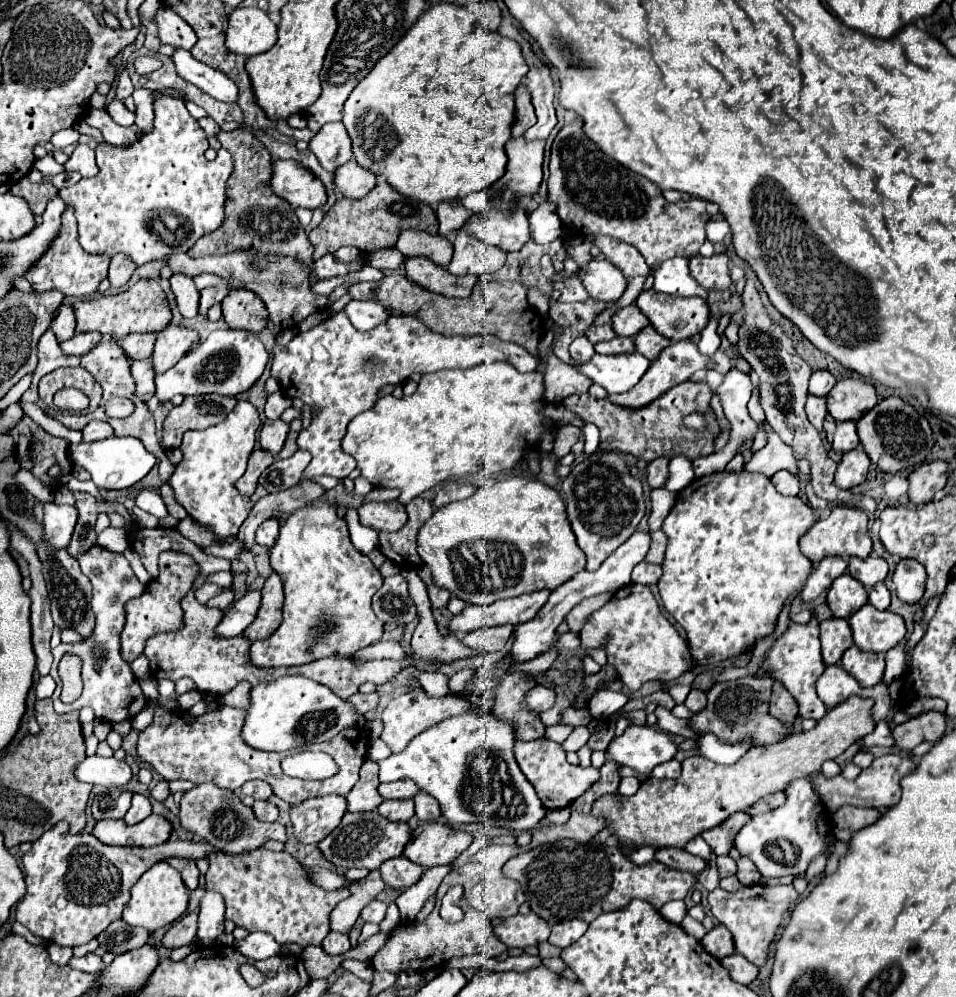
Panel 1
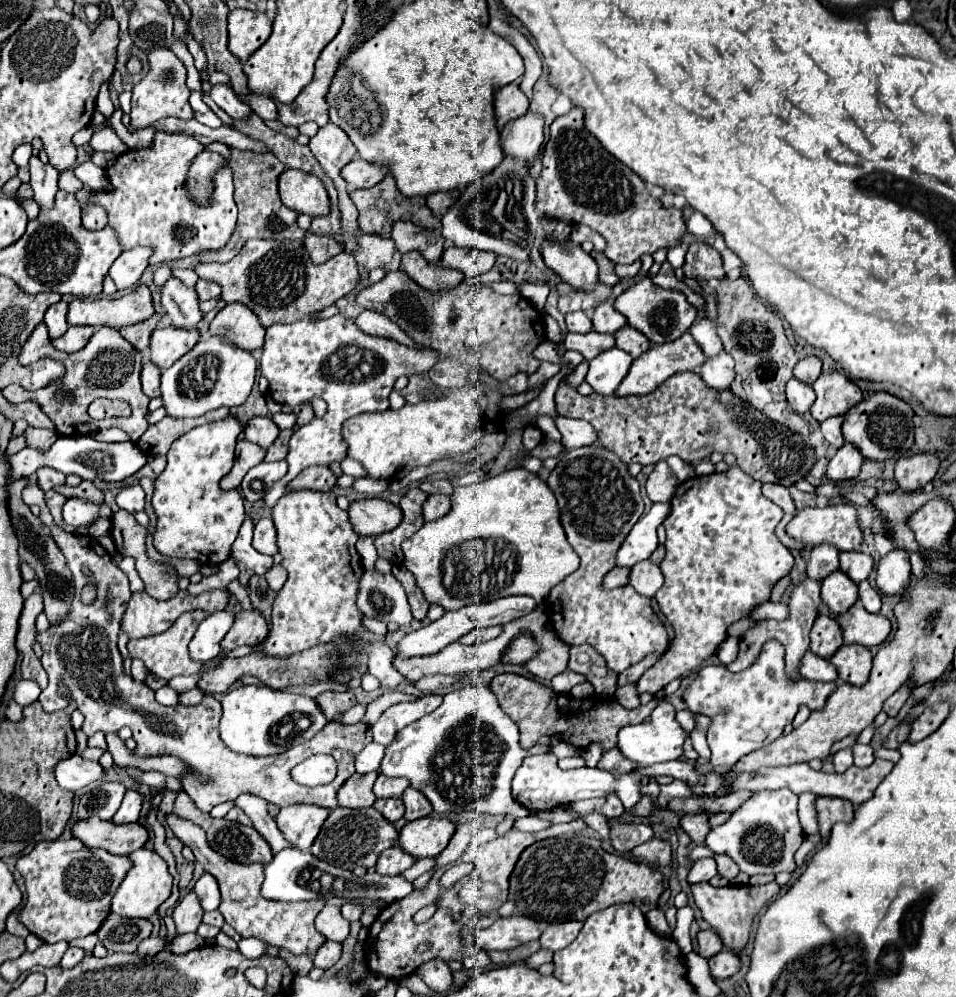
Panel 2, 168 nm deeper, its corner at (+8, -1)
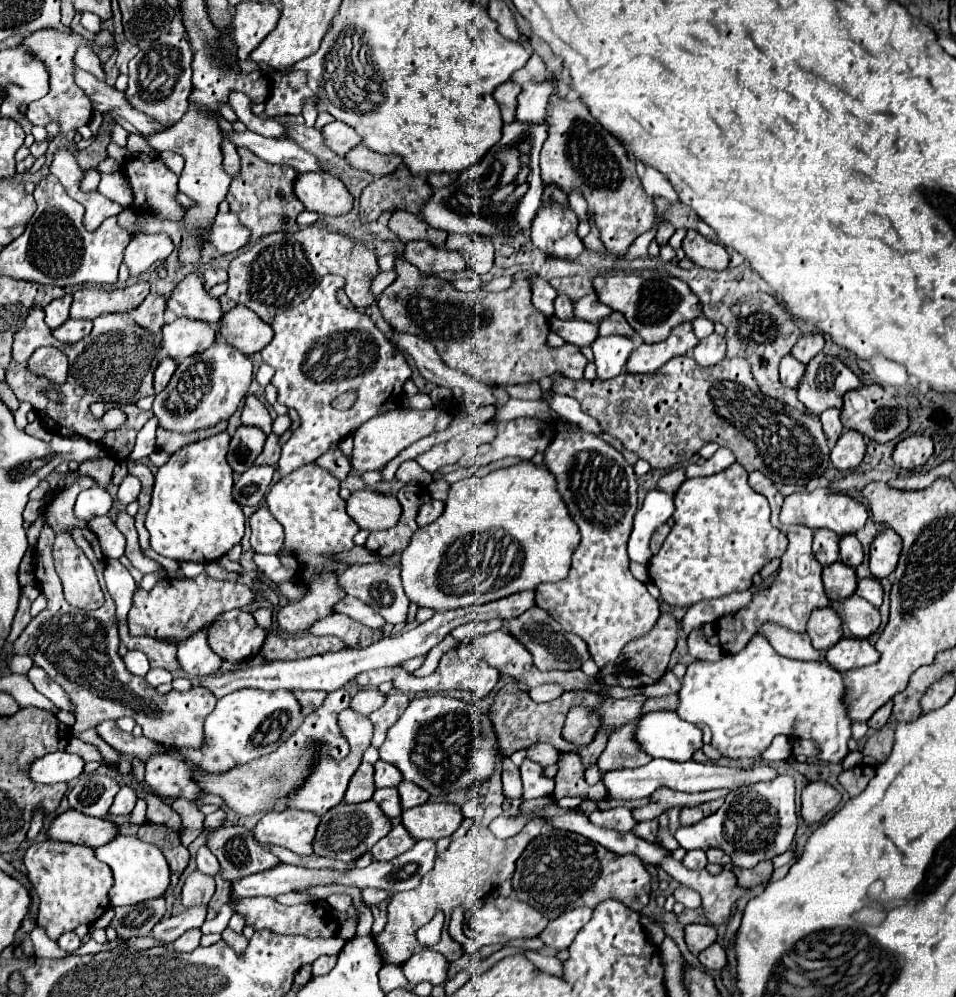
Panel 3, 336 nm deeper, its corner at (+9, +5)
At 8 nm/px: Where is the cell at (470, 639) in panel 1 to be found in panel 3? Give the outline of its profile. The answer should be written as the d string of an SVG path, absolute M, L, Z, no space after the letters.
M490 620L490 622L468 622L464 626L458 626L452 630L452 636L462 642L462 640L474 640L474 638L480 638L480 636L486 636L490 632L496 632L502 628L502 620Z

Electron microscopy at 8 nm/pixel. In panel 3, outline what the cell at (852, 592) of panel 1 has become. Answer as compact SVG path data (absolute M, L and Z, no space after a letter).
M834 562L824 568L822 572L824 588L830 600L844 600L856 592L856 570L852 566L846 566L844 562Z

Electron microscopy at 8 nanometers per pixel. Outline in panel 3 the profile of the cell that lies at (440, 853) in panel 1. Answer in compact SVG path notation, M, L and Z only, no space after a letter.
M424 802L402 812L402 826L416 840L438 840L452 836L462 822L462 810L450 802Z

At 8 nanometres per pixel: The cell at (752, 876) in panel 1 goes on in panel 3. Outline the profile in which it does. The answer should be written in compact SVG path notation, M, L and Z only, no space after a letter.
M720 848L706 850L706 856L708 856L708 862L712 862L712 864L720 864L720 866L724 866L724 864L730 864L730 858L728 858L728 854L726 854L726 852L722 852Z

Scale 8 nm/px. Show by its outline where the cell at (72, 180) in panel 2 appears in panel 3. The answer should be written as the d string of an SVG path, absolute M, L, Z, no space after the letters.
M98 170L85 171L80 187L84 192L94 191L97 189L99 182L100 173Z

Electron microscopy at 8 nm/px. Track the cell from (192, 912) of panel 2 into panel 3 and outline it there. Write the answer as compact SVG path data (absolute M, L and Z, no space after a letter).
M194 870L186 882L184 882L184 888L182 888L182 904L186 908L192 908L192 906L200 906L200 904L206 904L210 902L212 894L214 894L214 878L212 876L206 876L198 870Z

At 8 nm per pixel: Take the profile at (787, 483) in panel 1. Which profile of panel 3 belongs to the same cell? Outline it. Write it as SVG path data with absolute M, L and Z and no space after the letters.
M752 472L748 476L748 484L752 486L752 490L756 490L758 494L768 498L770 508L772 508L772 524L788 536L790 544L788 544L786 552L782 554L782 562L780 562L774 582L764 590L756 590L752 594L752 600L742 610L738 610L734 614L724 614L714 622L716 634L720 638L720 648L726 654L736 654L738 650L744 650L744 646L754 636L756 628L762 626L764 622L776 622L794 632L806 632L806 622L808 622L812 610L830 604L830 598L826 596L824 586L822 586L822 564L812 554L812 530L806 526L780 524L778 514L780 514L784 496L776 490L776 486L762 472Z

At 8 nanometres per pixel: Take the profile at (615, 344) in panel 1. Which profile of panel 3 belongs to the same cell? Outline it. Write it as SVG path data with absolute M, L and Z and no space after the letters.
M550 318L550 330L556 332L558 336L562 336L566 342L582 348L582 346L590 346L596 338L598 338L598 326L586 320L560 320L560 318Z

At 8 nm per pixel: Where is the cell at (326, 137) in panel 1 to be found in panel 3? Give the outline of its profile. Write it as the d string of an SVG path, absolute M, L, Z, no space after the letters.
M338 120L326 124L326 126L322 128L322 134L324 134L324 138L326 138L326 144L328 144L334 152L338 152L340 156L348 154L354 146L358 146L358 144L362 142L362 136L358 136L358 132L356 132L354 128L346 126L344 122L338 122Z

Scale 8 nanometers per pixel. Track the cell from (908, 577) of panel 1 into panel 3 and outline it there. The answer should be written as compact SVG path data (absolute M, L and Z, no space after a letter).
M882 530L870 544L870 572L874 578L882 580L894 572L898 556L902 550L902 540L894 530Z

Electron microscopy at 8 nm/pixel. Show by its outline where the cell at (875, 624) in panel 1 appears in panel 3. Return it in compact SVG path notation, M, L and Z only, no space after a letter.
M856 594L846 600L832 602L830 606L840 614L846 638L868 638L880 626L878 608L870 606L870 602L866 602L864 598L858 598Z

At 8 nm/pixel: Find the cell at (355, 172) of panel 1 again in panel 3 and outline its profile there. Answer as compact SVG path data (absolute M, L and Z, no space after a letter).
M356 146L346 154L346 160L352 168L360 168L370 172L372 176L386 176L394 172L400 164L402 158L396 154L378 154L366 146Z

